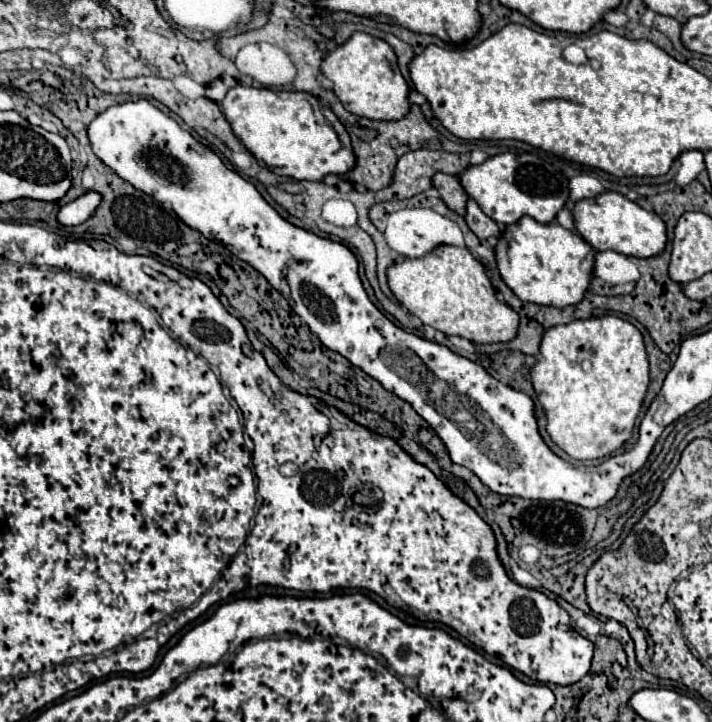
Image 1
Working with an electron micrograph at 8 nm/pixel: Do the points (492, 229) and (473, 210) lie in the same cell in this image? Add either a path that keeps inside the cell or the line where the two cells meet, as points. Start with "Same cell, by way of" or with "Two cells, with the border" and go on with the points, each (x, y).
Same cell, by way of (484, 219)

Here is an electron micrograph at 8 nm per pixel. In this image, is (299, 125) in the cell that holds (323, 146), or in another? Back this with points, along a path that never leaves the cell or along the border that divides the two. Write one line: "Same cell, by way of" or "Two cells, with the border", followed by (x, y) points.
Same cell, by way of (307, 138)

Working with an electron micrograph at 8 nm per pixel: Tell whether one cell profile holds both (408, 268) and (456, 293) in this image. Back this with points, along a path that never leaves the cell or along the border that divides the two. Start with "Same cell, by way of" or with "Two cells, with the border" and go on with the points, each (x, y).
Same cell, by way of (429, 286)

